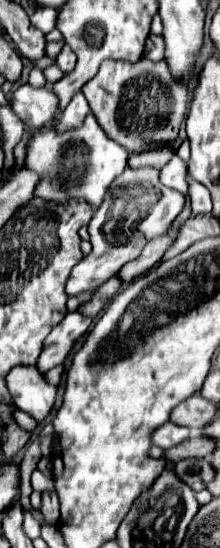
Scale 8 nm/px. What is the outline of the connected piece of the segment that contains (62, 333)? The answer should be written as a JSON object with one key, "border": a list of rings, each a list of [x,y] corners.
{"border":[[[76,311],[66,313],[66,317],[52,329],[52,333],[44,341],[44,349],[38,357],[36,367],[40,371],[48,371],[56,365],[60,365],[72,351],[74,343],[90,329],[94,317]]]}

